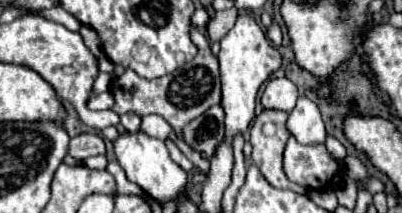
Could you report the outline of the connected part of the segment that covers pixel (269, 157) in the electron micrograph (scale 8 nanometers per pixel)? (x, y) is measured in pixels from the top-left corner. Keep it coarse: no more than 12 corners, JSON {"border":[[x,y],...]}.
{"border":[[284,111],[252,121],[252,161],[270,185],[306,193],[282,171]]}

